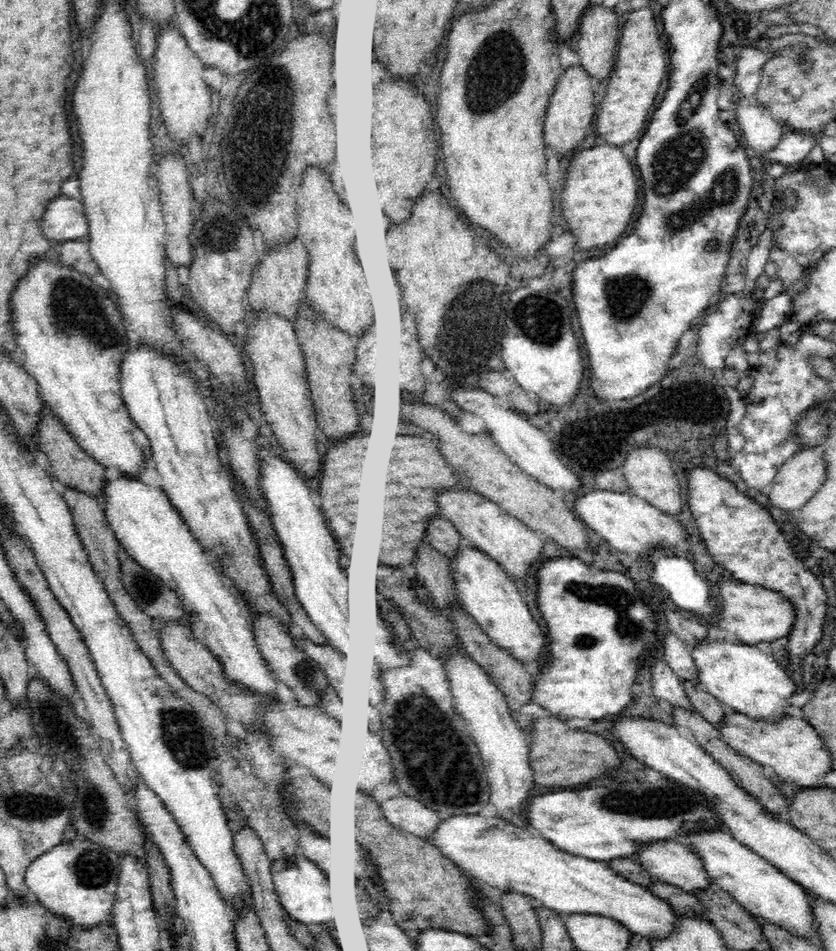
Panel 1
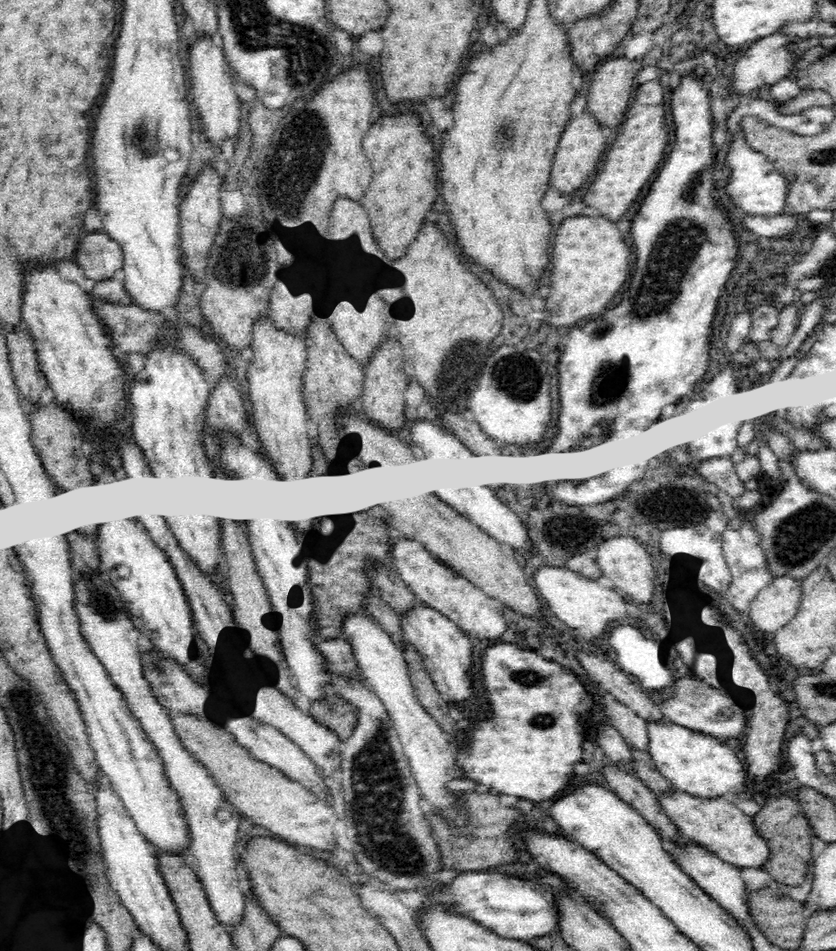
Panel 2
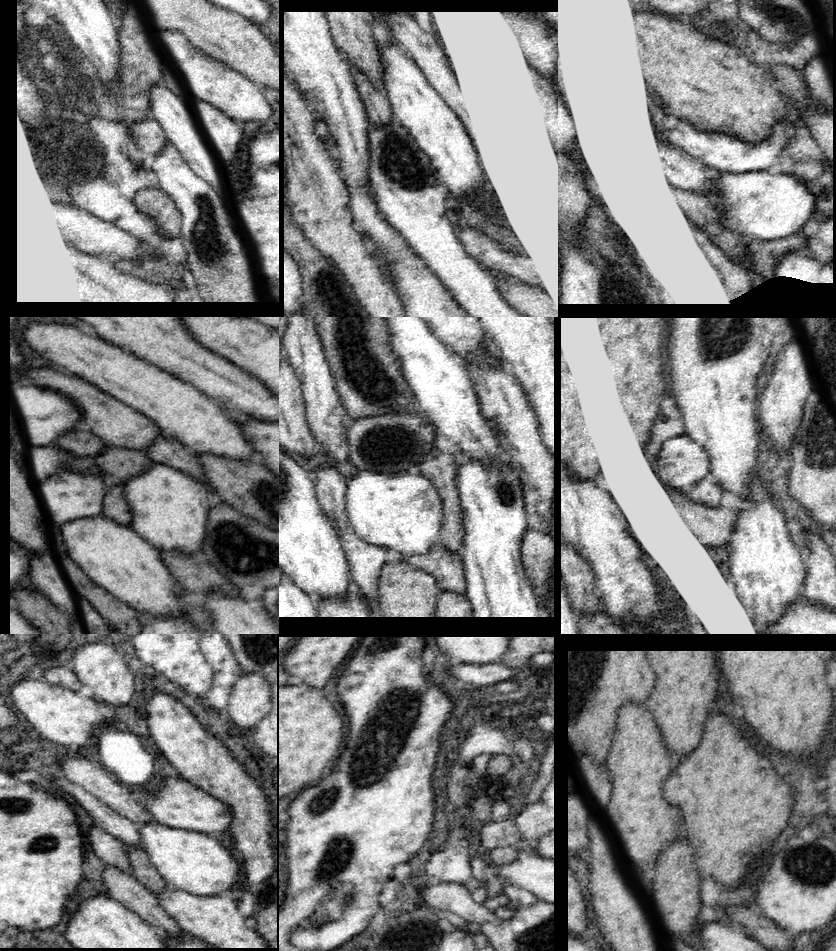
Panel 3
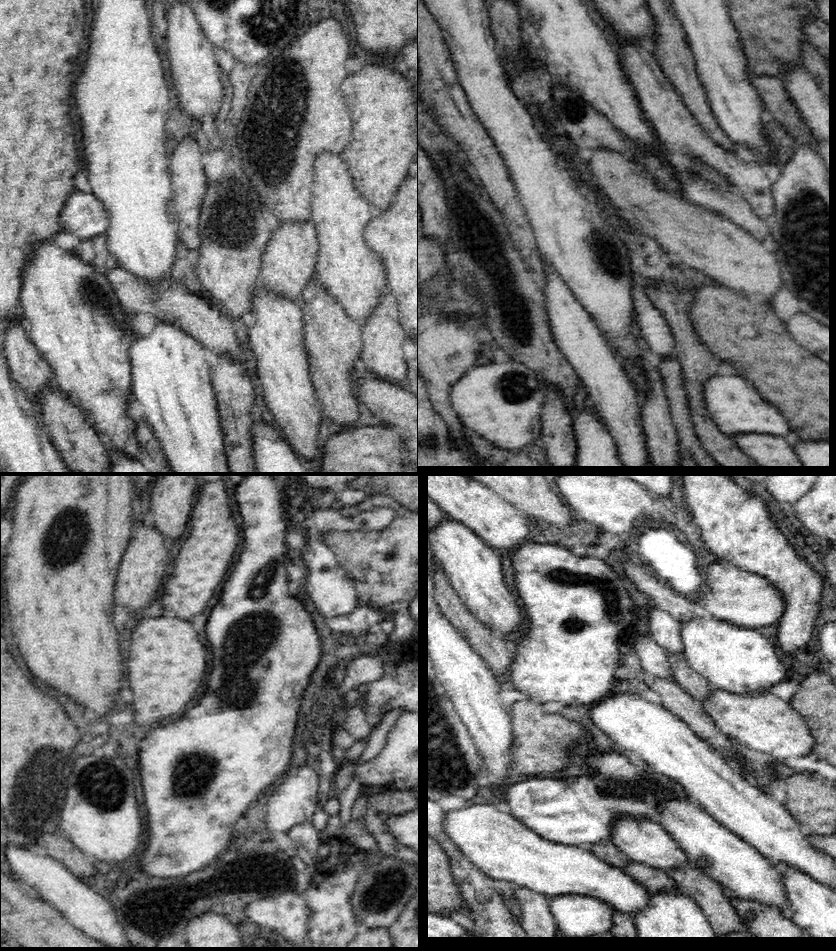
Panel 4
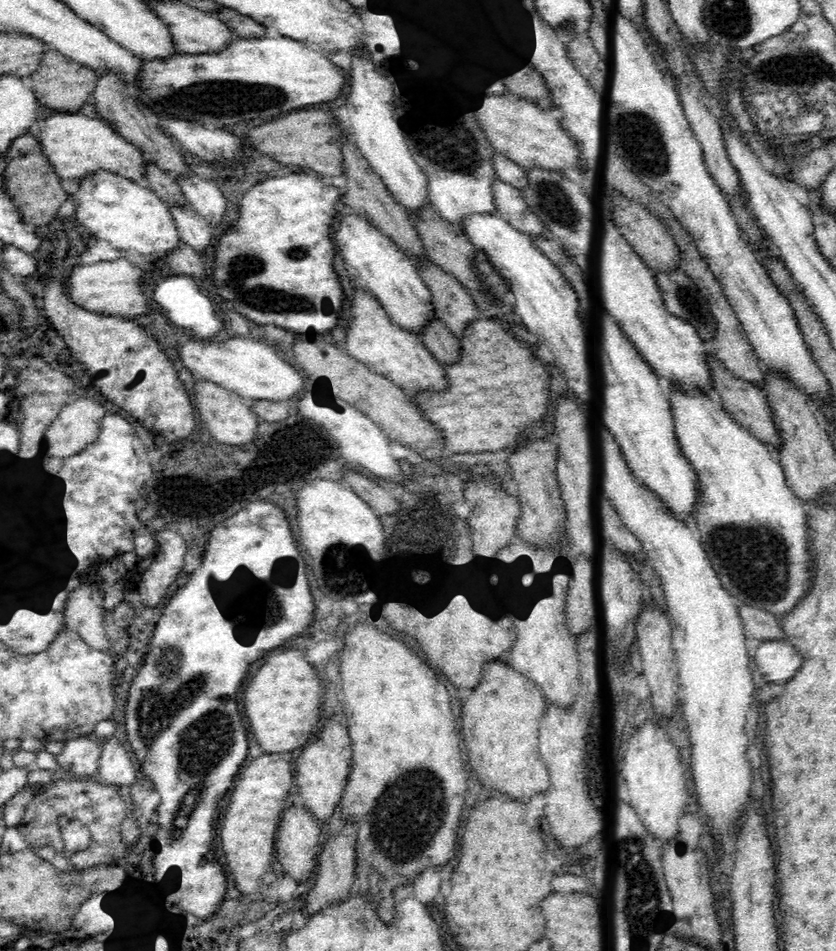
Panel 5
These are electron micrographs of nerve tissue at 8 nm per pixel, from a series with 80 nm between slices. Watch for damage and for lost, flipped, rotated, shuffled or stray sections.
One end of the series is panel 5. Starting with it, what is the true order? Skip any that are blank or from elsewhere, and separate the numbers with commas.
5, 1, 4, 2, 3

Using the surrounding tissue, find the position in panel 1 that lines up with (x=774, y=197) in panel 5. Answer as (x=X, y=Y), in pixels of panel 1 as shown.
(x=57, y=683)

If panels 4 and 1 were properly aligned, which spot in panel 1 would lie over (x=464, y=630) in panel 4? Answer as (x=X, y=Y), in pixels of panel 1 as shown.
(x=474, y=644)

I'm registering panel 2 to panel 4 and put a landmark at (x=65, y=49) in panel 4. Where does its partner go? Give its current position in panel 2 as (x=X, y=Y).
(x=90, y=89)

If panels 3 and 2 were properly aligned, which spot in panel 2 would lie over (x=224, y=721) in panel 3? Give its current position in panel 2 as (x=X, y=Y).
(x=742, y=627)

